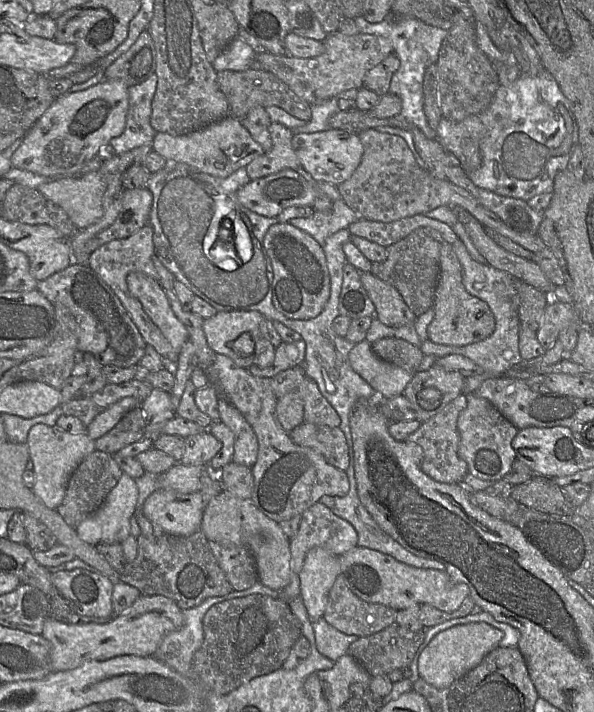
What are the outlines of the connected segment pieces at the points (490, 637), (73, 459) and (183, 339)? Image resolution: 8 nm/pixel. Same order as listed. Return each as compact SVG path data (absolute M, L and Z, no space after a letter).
M485 622L456 625L438 633L422 651L418 660L420 678L428 684L443 689L474 669L493 649L499 647L502 631Z
M39 423L30 429L27 437L27 446L35 474L35 483L32 491L48 508L56 510L64 499L73 471L86 456L96 450L95 440L91 439L86 432L70 433L56 425L51 427Z
M142 272L130 273L126 281L131 294L141 302L146 314L179 355L189 340L188 329L175 315L159 282Z

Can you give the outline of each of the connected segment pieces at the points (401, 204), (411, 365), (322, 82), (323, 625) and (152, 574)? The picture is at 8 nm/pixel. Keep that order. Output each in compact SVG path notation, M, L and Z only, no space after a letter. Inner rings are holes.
M375 129L361 131L358 136L363 146L361 162L352 176L337 186L337 190L359 218L389 223L416 214L426 214L439 206L448 206L455 210L467 211L489 232L507 237L533 253L546 248L538 235L516 232L484 207L468 191L447 179L436 179L426 169L419 167L402 137L378 132ZM416 178L423 179L422 191L417 191L414 188Z
M386 337L375 341L372 343L372 349L380 359L410 373L417 372L425 357L420 347L395 337Z
M336 32L323 41L324 52L314 58L295 58L289 55L273 55L268 52L258 54L253 63L254 69L270 72L284 82L300 99L310 103L326 101L340 93L362 88L366 73L393 54L391 42L385 38L369 34L347 36Z
M324 617L313 622L313 630L317 650L333 662L347 654L349 646L359 638L340 632L327 623Z
M199 530L190 536L163 534L159 538L137 537L136 558L126 563L118 580L134 586L142 595L162 595L172 599L181 609L200 605L210 597L224 596L233 591L225 573L214 557L209 540Z

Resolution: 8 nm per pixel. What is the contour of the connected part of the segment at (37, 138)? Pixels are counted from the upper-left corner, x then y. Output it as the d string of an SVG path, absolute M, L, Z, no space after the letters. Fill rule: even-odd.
M103 80L84 91L66 93L34 123L11 157L14 168L42 176L75 173L98 156L101 147L125 129L129 107L129 87L120 80Z

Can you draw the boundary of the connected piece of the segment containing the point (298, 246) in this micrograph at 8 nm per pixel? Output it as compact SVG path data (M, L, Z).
M280 222L269 227L262 245L273 270L274 308L290 319L309 320L317 317L329 299L331 288L323 247L310 234L290 223Z

